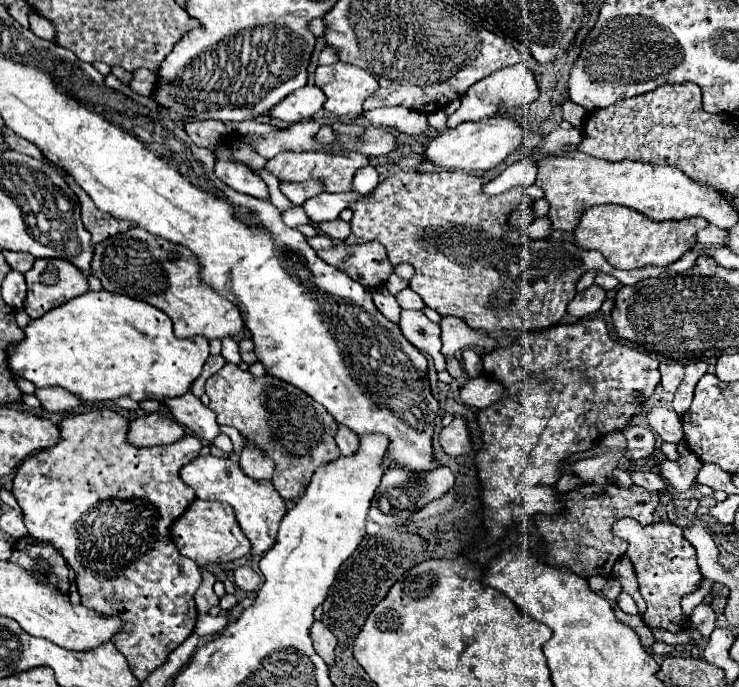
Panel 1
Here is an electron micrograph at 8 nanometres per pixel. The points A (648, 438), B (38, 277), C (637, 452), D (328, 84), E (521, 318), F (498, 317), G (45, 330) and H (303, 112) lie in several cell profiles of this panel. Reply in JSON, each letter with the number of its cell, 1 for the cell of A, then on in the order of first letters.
{"A":1,"B":2,"C":1,"D":3,"E":4,"F":4,"G":5,"H":6}

